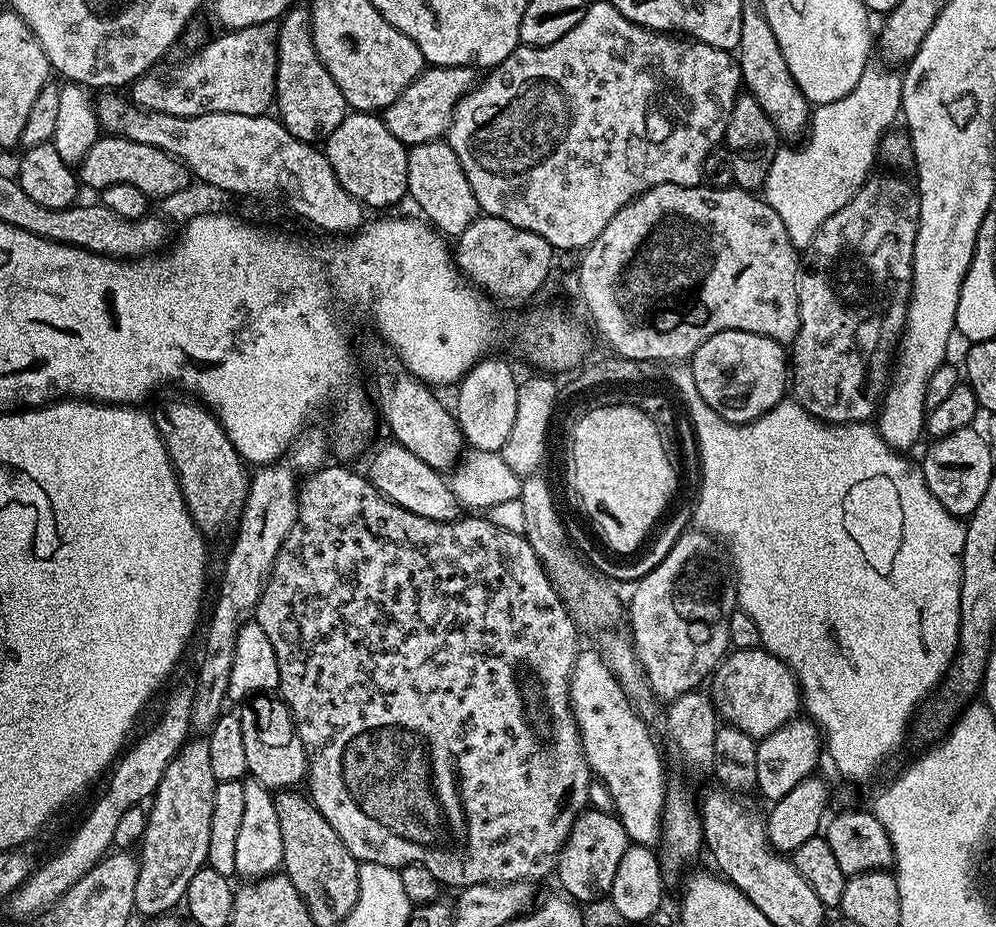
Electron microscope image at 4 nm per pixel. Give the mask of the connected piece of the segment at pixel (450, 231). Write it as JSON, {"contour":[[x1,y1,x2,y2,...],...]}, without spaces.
{"contour":[[447,139,411,145,408,148,406,178,410,200,424,211,423,219,445,237,460,236,462,230,481,215,478,198,474,198,474,190,470,190,470,182,466,182,466,170,462,170,462,162,458,162,458,154,454,154]]}

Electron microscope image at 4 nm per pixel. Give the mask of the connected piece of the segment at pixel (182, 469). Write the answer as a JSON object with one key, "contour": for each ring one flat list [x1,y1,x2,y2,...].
{"contour":[[184,399,188,400,168,400,157,406,154,411,156,428,164,439,168,457,180,479,188,513,196,527,205,534,231,529,239,521,248,497,249,469,234,450,215,414,195,399]]}

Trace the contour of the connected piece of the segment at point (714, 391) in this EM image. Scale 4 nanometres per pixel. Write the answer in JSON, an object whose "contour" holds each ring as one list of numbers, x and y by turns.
{"contour":[[719,332,690,357,698,394,731,424,748,424,785,399,790,388,790,356,785,345,749,332]]}

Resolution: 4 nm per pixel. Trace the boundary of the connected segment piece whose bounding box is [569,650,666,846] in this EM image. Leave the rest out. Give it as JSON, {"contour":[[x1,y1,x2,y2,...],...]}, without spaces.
{"contour":[[581,651,569,677,569,700,572,703,572,716,580,730,580,744,583,746,584,757,592,775,608,787,612,795,611,807,615,815,620,817,622,826,626,830,632,844,645,846,659,845,662,839,662,821,664,818,664,760,656,749,656,740,652,737,650,729,644,725,645,717,636,711,636,705,629,700,622,690,616,675,600,655,599,651]]}

